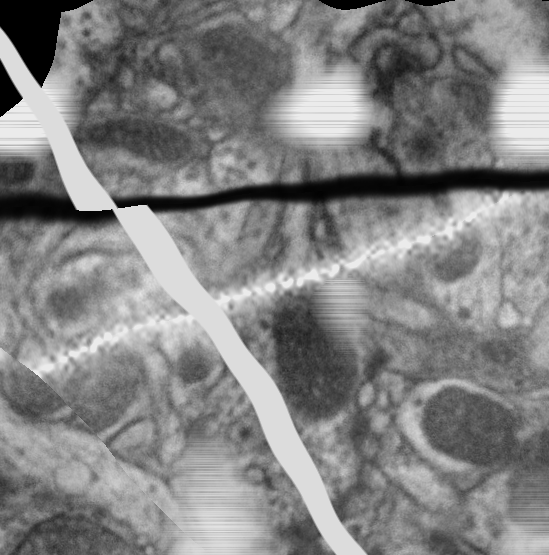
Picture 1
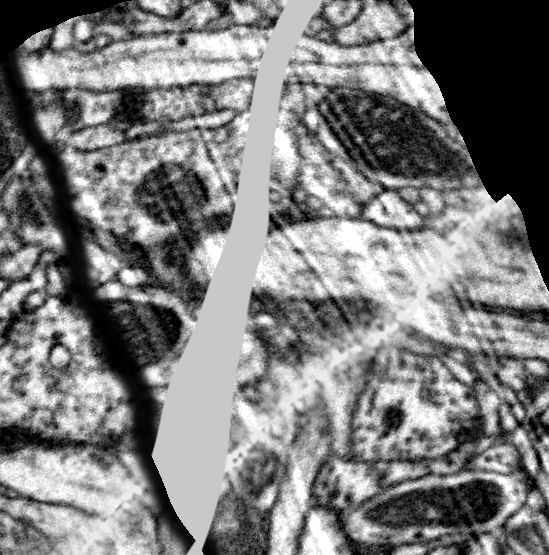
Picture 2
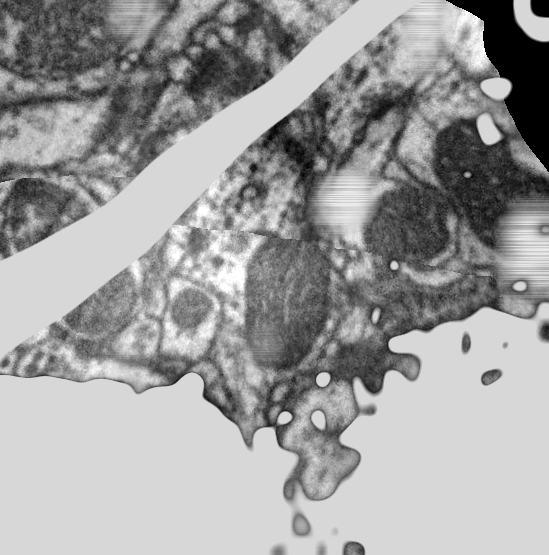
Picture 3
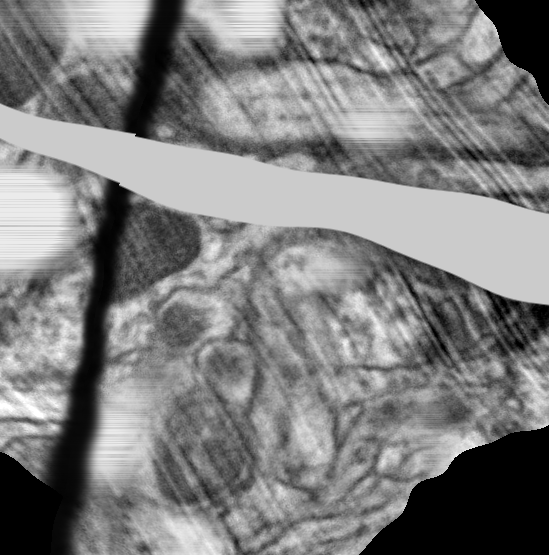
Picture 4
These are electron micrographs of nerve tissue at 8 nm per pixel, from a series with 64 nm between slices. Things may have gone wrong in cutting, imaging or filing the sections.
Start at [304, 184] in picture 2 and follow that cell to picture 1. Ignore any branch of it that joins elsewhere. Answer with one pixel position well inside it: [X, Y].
[436, 159]

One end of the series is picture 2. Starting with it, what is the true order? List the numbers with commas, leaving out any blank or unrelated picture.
2, 4, 3, 1

